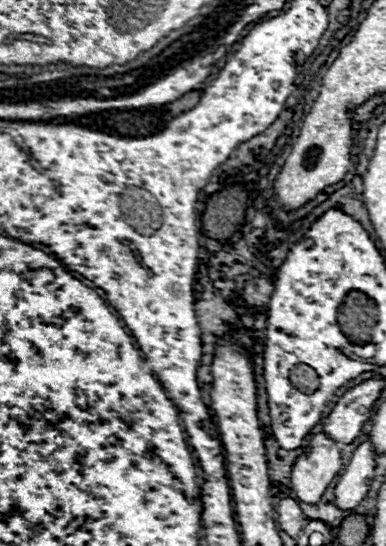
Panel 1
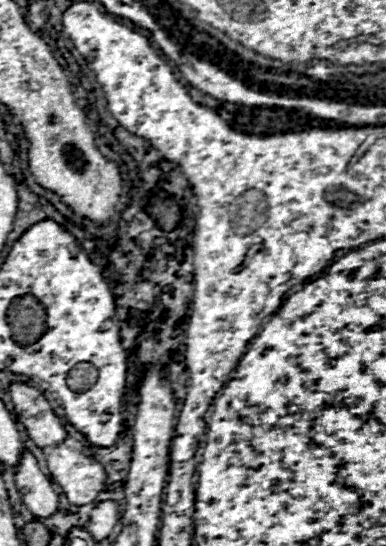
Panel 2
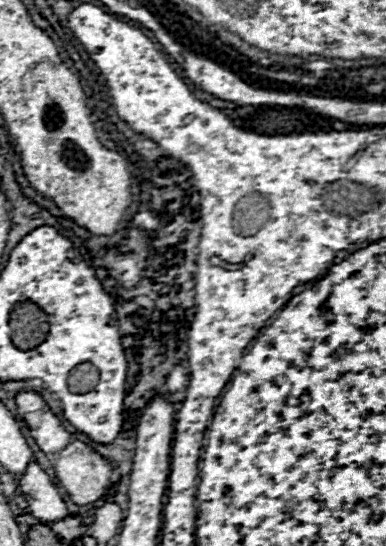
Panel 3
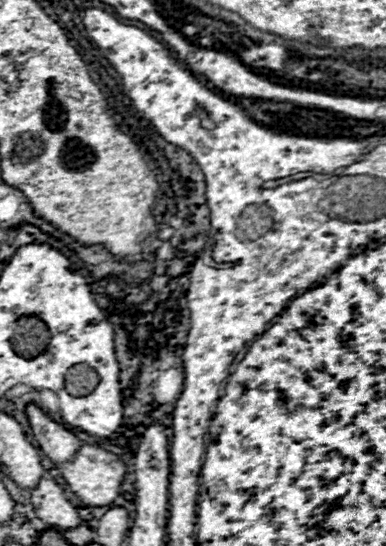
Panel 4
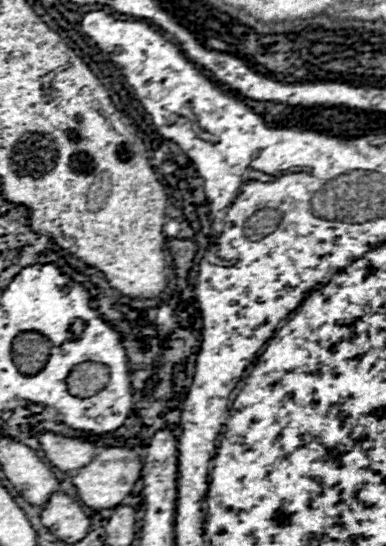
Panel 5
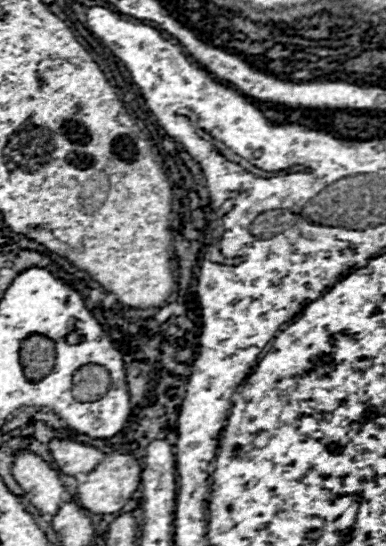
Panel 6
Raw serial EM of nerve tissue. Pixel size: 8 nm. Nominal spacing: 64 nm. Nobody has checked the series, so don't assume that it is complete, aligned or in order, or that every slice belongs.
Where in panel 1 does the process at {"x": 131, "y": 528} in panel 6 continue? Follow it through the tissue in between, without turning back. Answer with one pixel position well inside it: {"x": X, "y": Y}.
{"x": 290, "y": 518}

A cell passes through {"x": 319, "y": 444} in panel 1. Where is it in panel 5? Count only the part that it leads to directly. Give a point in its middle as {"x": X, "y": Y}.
{"x": 106, "y": 482}

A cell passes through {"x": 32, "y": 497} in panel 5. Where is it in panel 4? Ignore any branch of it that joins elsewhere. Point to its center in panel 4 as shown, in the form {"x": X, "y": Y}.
{"x": 5, "y": 438}

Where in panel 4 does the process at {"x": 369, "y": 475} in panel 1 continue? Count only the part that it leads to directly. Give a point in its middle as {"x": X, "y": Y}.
{"x": 50, "y": 505}

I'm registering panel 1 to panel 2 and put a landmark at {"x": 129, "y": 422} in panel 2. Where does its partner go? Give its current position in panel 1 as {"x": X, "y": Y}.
{"x": 261, "y": 423}

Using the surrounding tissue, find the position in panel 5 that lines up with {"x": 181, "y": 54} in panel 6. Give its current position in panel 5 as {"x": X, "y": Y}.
{"x": 181, "y": 51}

